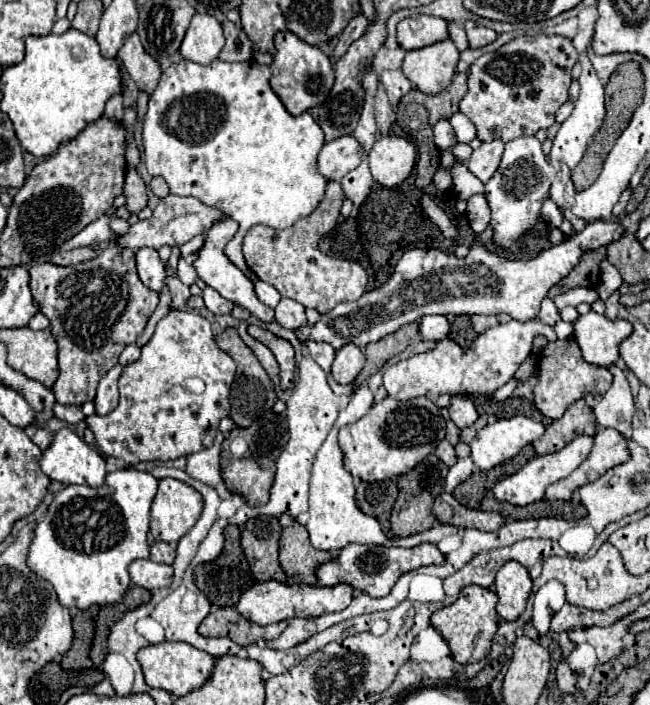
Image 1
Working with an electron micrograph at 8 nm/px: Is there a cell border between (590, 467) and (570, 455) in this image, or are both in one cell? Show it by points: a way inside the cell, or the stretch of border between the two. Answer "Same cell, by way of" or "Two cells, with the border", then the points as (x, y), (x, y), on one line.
Two cells, with the border (544, 499), (549, 484), (569, 476), (587, 458), (589, 452), (593, 449), (593, 437)

